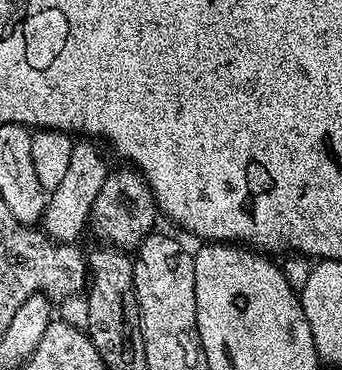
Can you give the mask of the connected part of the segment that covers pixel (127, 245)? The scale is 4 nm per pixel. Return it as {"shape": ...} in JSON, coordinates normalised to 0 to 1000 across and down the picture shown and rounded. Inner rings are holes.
{"shape":[[[348,449],[325,459],[307,481],[295,519],[272,546],[260,616],[292,638],[292,651],[333,665],[374,686],[392,684],[427,638],[444,635],[453,584],[468,568],[453,551],[453,527],[430,500],[430,484],[392,449]]]}

